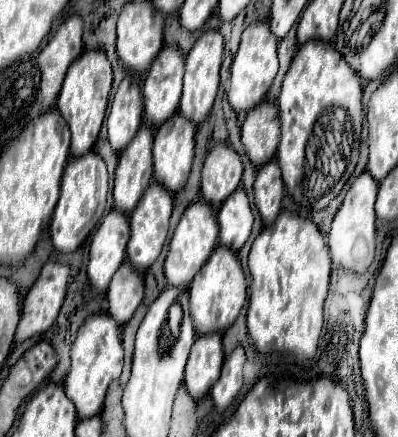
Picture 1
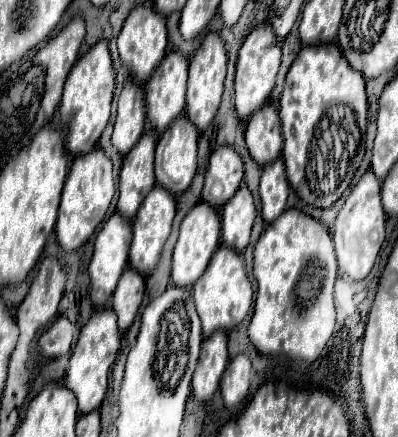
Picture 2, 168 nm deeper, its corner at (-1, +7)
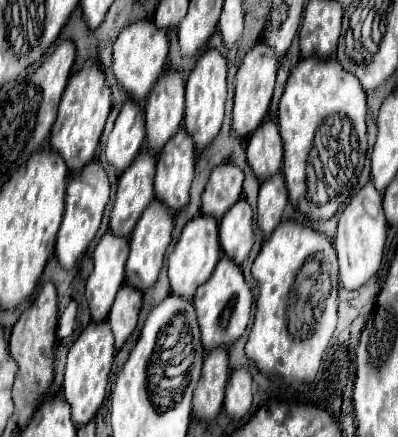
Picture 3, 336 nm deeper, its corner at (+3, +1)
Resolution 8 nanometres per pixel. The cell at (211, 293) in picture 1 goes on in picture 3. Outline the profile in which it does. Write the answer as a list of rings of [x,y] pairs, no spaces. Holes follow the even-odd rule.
[[[221,256],[221,260],[215,266],[213,276],[203,286],[199,286],[193,304],[195,304],[197,320],[199,320],[199,328],[201,328],[201,342],[203,342],[205,350],[213,350],[213,348],[219,348],[219,346],[229,346],[231,342],[235,342],[243,336],[243,332],[249,324],[249,318],[251,318],[253,294],[251,294],[249,284],[243,278],[241,268],[235,262],[231,262],[227,256]],[[227,306],[233,310],[233,314],[231,314],[229,326],[223,328],[221,326],[221,312]]]

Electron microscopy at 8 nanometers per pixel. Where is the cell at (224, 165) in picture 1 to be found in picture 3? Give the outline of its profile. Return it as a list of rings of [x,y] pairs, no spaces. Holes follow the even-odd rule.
[[[231,162],[217,166],[211,172],[209,182],[205,186],[201,214],[221,220],[225,212],[239,200],[241,184],[243,184],[243,172],[239,166]]]

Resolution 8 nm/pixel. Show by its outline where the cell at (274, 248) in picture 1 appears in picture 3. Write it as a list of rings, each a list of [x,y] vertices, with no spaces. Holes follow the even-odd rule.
[[[287,220],[287,222],[281,222],[275,228],[275,234],[263,242],[261,252],[255,258],[253,268],[251,268],[253,278],[259,284],[259,296],[257,296],[255,322],[253,322],[253,328],[251,328],[247,346],[245,346],[245,354],[249,360],[257,364],[261,372],[281,376],[287,382],[313,382],[315,380],[315,374],[321,366],[323,352],[327,350],[327,344],[337,324],[337,308],[325,308],[321,316],[321,324],[315,324],[315,330],[307,340],[297,340],[287,330],[287,306],[289,306],[291,284],[295,282],[295,276],[299,268],[305,264],[305,260],[315,254],[325,254],[325,260],[331,272],[331,282],[337,284],[337,256],[335,256],[335,250],[329,238],[325,234],[315,232],[313,228]]]

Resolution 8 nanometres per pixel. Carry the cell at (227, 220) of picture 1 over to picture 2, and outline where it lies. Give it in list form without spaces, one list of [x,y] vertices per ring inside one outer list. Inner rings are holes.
[[[245,184],[239,186],[239,192],[223,206],[221,212],[221,238],[223,244],[229,248],[235,248],[237,252],[243,252],[249,244],[251,228],[255,222],[257,210],[253,196]]]

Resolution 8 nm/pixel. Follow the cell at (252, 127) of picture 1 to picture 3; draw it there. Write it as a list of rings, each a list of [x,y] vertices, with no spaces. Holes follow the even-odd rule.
[[[267,120],[249,136],[247,162],[259,180],[267,180],[279,172],[281,160],[283,160],[283,146],[279,126]]]

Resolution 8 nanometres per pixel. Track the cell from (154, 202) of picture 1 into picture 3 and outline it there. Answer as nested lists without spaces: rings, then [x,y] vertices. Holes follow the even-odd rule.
[[[153,200],[147,210],[141,214],[133,234],[131,234],[131,252],[129,252],[129,260],[127,260],[127,268],[125,268],[125,276],[127,282],[137,288],[137,290],[147,290],[157,282],[159,270],[163,266],[163,258],[165,258],[165,250],[171,242],[171,232],[173,232],[173,216],[167,210],[167,206],[163,206],[163,202]]]

